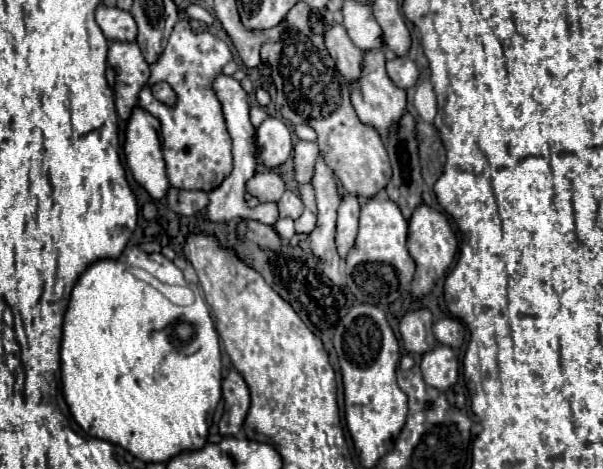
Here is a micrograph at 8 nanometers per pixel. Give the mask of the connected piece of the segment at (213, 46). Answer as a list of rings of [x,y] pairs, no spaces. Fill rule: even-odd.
[[[179,19],[167,47],[163,49],[159,61],[155,65],[151,65],[151,77],[149,83],[139,91],[139,105],[143,105],[143,109],[147,109],[151,115],[155,115],[161,121],[161,139],[163,139],[163,159],[165,159],[165,169],[167,169],[167,179],[173,187],[179,189],[201,189],[201,191],[211,191],[215,187],[221,185],[223,177],[227,177],[227,173],[231,173],[233,169],[233,161],[231,161],[231,137],[227,133],[225,127],[225,119],[223,119],[223,111],[219,105],[219,99],[215,97],[215,91],[211,89],[211,81],[223,71],[223,67],[231,61],[231,51],[227,47],[225,41],[217,39],[215,35],[203,31],[203,33],[193,33],[191,25],[187,19]],[[159,81],[169,83],[175,93],[177,93],[177,105],[175,107],[167,107],[163,103],[159,103],[153,95],[151,95],[151,87]]]

